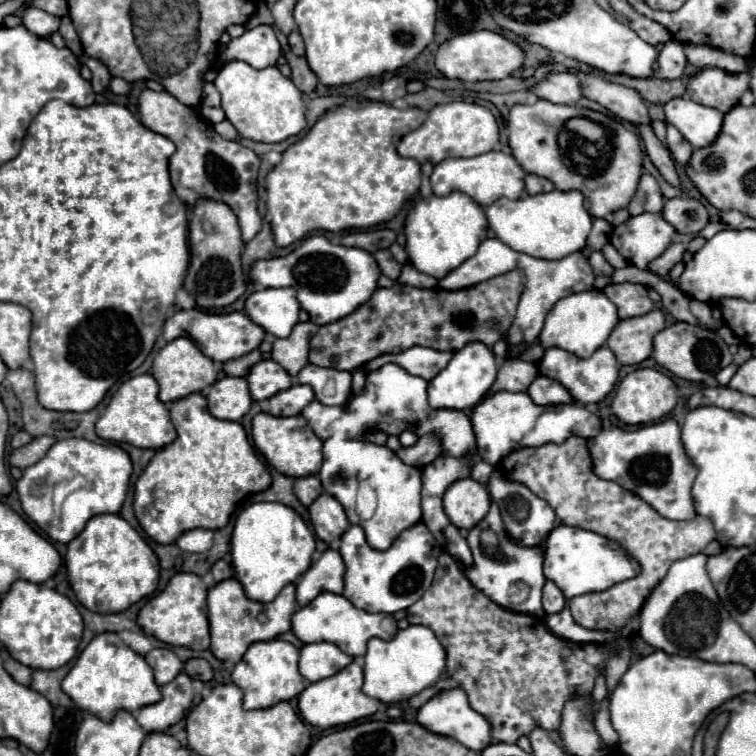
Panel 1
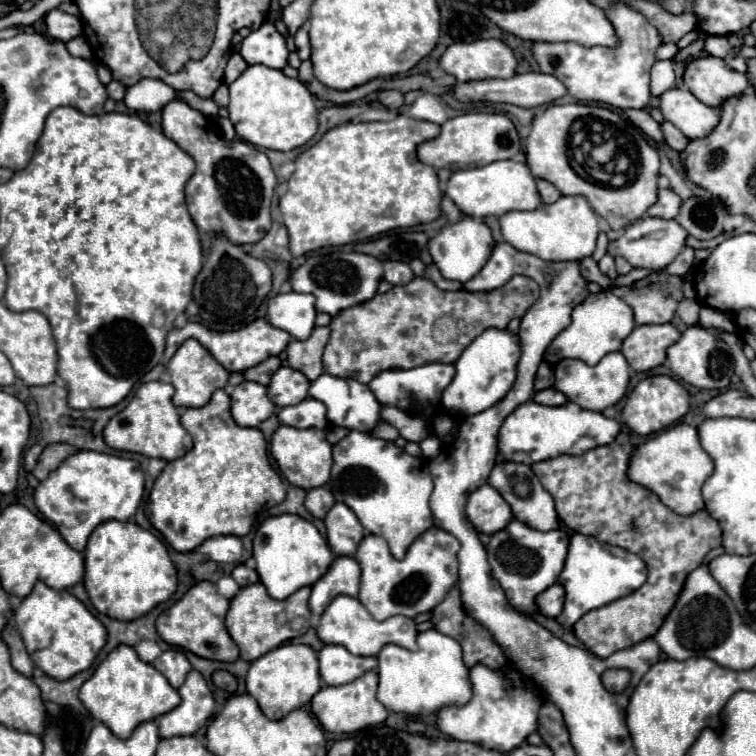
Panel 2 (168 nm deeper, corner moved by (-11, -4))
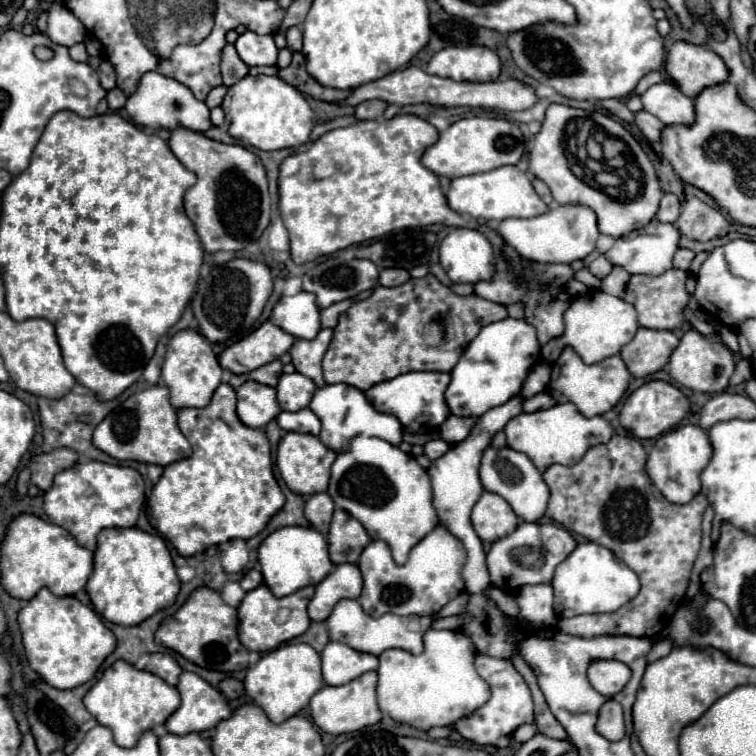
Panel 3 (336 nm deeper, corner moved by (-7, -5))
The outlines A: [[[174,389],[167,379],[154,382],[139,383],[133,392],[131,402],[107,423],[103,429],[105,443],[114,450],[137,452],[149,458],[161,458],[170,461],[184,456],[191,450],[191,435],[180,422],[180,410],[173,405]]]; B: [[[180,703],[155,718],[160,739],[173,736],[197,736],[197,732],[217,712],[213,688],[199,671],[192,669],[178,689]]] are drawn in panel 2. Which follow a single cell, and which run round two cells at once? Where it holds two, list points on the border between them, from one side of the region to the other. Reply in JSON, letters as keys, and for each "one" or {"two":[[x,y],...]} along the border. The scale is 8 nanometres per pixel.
{"A":"one","B":"one"}

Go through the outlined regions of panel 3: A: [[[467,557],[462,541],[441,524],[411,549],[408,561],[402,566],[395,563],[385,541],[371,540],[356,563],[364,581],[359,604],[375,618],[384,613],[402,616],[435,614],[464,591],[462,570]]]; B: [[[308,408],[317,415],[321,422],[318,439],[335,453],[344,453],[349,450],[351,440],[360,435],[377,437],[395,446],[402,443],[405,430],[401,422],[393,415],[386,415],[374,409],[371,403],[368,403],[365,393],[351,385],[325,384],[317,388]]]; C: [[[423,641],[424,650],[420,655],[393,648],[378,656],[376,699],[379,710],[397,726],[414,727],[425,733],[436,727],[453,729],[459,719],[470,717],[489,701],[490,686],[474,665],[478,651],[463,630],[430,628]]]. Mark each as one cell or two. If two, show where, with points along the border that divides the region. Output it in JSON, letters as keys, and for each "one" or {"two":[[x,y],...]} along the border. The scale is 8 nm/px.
{"A":"one","B":"one","C":"one"}

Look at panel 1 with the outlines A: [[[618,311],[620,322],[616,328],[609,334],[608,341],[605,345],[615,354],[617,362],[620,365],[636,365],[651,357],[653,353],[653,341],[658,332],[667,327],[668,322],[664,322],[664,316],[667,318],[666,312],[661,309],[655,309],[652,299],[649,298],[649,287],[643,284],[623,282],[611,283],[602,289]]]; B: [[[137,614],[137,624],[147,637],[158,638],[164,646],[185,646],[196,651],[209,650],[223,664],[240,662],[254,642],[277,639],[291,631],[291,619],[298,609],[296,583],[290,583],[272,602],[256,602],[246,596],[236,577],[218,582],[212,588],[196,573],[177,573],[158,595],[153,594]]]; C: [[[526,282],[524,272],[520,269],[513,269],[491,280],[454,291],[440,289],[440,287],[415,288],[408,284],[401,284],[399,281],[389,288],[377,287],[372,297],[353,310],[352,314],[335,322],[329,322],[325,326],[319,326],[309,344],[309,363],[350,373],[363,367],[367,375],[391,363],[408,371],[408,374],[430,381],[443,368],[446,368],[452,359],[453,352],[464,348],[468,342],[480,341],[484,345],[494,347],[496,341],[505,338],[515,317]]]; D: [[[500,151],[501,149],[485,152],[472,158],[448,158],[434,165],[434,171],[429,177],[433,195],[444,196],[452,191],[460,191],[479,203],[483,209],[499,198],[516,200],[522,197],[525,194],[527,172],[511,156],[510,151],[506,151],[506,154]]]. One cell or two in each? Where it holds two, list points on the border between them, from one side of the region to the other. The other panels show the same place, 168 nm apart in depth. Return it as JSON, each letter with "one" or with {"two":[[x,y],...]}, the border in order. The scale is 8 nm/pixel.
{"A":{"two":[[654,309],[635,317],[621,319]]},"B":{"two":[[208,589],[206,595],[206,614],[210,636],[209,649]]},"C":{"two":[[452,353],[429,346],[414,345],[404,351],[373,357],[363,367]]},"D":"one"}

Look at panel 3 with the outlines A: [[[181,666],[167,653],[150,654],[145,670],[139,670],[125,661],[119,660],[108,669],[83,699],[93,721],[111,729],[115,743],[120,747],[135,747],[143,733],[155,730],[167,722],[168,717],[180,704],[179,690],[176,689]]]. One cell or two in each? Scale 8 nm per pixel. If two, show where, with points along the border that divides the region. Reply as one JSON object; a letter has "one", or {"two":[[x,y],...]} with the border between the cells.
{"A":{"two":[[145,670],[156,674],[164,681],[175,686]]}}

